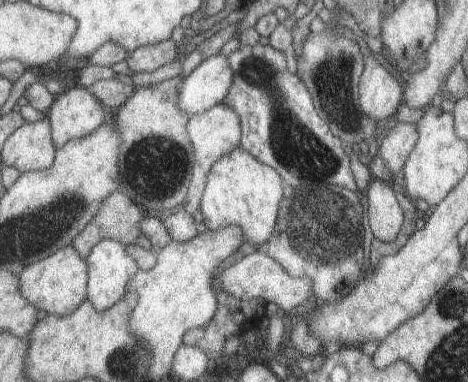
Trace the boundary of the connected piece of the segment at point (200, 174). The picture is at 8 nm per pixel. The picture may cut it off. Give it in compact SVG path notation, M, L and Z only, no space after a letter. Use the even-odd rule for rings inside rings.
M221 103L201 115L195 115L191 117L189 121L189 131L191 131L191 139L195 143L195 149L197 149L197 161L195 161L195 167L193 167L193 187L189 191L189 201L185 203L185 209L191 211L191 213L197 213L197 209L203 207L203 197L205 197L205 187L207 187L207 181L209 181L209 173L211 173L211 167L215 165L217 159L233 153L237 147L243 145L243 137L245 137L245 127L243 127L243 117L241 113L229 105L229 103Z

